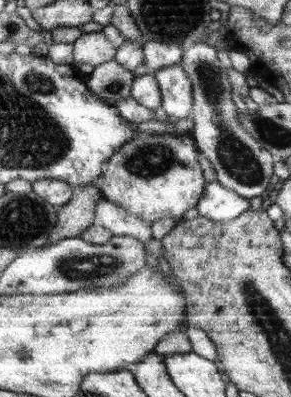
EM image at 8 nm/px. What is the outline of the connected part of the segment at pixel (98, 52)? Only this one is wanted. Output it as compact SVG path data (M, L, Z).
M103 31L83 33L73 46L73 66L77 63L89 63L96 67L113 60L116 55L116 48Z

